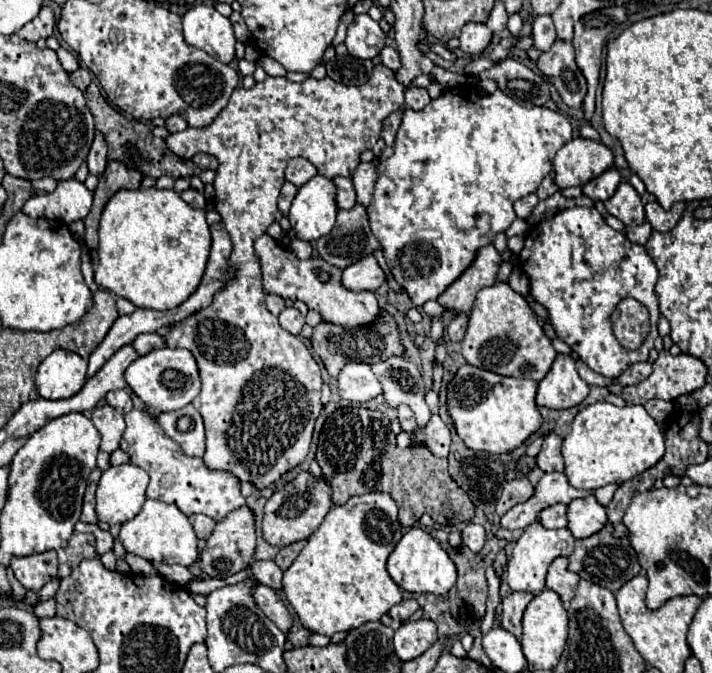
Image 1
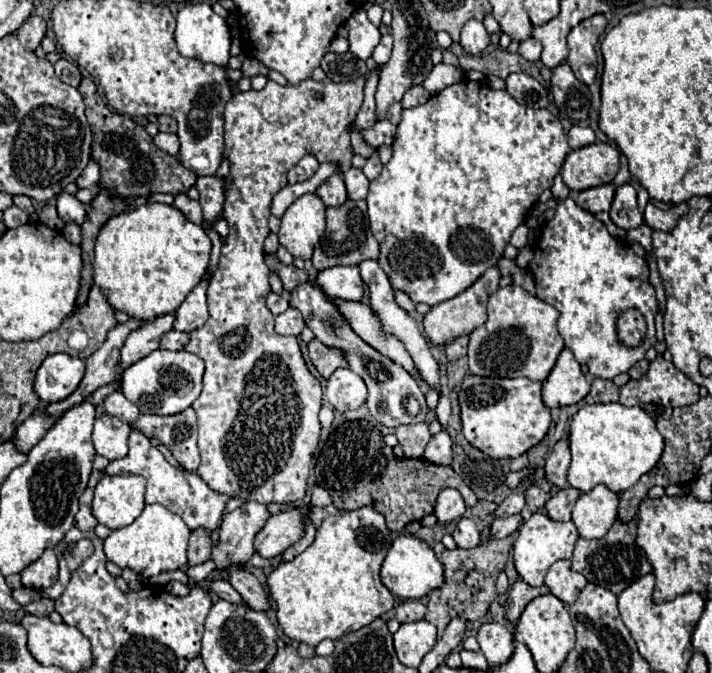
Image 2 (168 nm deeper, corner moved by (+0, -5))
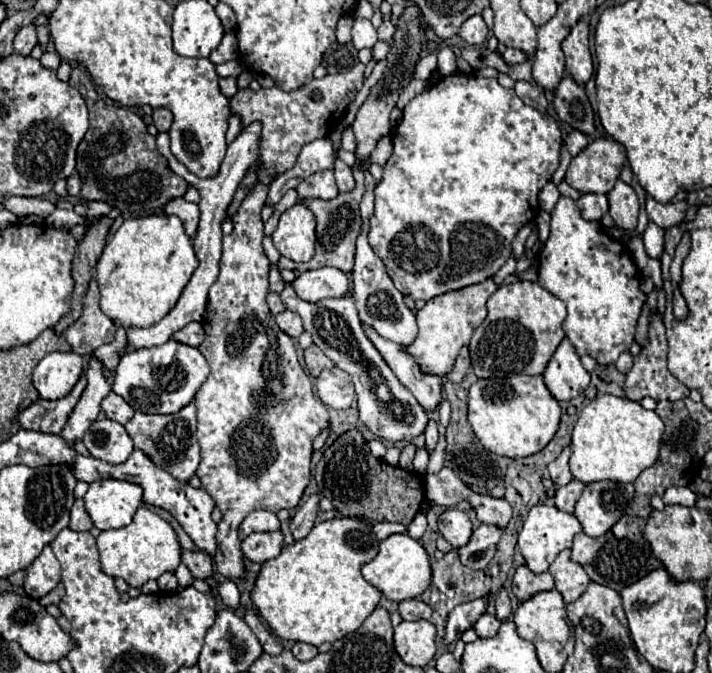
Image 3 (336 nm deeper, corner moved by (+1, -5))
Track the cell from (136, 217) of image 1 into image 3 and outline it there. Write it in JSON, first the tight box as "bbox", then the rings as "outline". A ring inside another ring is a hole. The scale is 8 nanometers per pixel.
{"bbox":[97,215,197,327],"outline":[[[151,215],[145,219],[127,219],[107,241],[97,261],[97,281],[101,289],[101,311],[121,327],[151,327],[159,323],[177,303],[181,291],[197,269],[197,257],[191,239],[183,231],[183,223],[175,215]]]}

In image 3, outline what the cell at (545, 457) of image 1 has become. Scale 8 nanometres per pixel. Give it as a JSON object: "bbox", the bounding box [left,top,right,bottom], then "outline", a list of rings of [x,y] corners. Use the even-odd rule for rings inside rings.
{"bbox":[549,447,573,487],"outline":[[[565,447],[563,453],[561,453],[555,461],[549,463],[549,473],[551,473],[551,479],[553,479],[553,483],[555,483],[557,487],[567,485],[567,483],[573,479],[571,471],[569,471],[569,455],[571,455],[571,449]]]}

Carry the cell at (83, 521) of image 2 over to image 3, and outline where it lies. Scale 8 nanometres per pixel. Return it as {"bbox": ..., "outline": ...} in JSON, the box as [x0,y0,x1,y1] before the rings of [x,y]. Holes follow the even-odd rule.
{"bbox":[69,499,93,531],"outline":[[[77,499],[71,507],[71,521],[69,521],[69,529],[73,531],[89,531],[93,527],[91,523],[91,517],[87,515],[85,511],[85,505],[83,505],[83,499]]]}

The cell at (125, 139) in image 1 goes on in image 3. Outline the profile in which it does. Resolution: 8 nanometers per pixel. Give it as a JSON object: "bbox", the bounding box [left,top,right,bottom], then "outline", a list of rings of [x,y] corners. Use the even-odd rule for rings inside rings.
{"bbox":[69,67,189,219],"outline":[[[73,67],[69,85],[83,95],[89,109],[89,129],[77,147],[77,173],[81,177],[79,197],[105,201],[117,207],[123,219],[137,219],[153,215],[171,199],[185,195],[189,183],[169,169],[165,157],[157,151],[155,137],[147,133],[147,125],[141,117],[127,107],[101,99],[81,67]]]}

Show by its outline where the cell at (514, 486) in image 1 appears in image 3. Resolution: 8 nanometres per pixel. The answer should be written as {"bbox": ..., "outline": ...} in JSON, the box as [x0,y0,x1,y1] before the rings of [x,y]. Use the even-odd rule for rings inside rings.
{"bbox":[467,493,511,529],"outline":[[[471,493],[471,495],[467,495],[467,501],[477,511],[477,519],[481,523],[495,525],[495,527],[503,529],[511,519],[511,505],[505,499],[495,499],[491,495]]]}

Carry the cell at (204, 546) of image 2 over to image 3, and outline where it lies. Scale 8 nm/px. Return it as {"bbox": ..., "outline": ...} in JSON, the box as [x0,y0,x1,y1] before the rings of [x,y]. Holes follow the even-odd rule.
{"bbox":[181,551,213,579],"outline":[[[183,551],[181,561],[187,565],[187,569],[191,571],[191,575],[195,579],[209,579],[213,575],[213,559],[211,555],[199,551]]]}

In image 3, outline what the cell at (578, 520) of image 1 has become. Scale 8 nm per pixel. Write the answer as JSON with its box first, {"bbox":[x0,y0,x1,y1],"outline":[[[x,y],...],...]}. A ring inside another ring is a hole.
{"bbox":[575,481,633,537],"outline":[[[595,481],[585,485],[581,499],[575,505],[575,517],[589,537],[607,533],[627,511],[633,501],[633,483]]]}

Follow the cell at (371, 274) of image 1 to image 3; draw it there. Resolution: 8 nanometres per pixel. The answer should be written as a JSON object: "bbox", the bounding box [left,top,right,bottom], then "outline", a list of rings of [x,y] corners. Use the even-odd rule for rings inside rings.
{"bbox":[291,267,349,303],"outline":[[[321,267],[315,271],[303,271],[291,283],[297,297],[309,303],[317,303],[327,297],[343,297],[349,291],[349,279],[335,267]]]}

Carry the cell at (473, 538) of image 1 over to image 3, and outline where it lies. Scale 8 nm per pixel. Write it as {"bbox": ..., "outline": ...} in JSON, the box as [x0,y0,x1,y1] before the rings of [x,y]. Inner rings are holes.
{"bbox":[437,507,473,549],"outline":[[[451,507],[439,515],[437,523],[439,523],[439,531],[443,539],[451,543],[453,549],[459,549],[469,543],[473,529],[471,529],[471,519],[467,517],[467,513],[459,511],[457,507]]]}

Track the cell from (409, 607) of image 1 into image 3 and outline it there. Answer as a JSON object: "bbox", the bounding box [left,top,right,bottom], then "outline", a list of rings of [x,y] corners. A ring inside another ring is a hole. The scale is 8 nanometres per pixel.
{"bbox":[399,599,431,621],"outline":[[[407,599],[399,603],[399,613],[405,621],[417,621],[417,619],[429,619],[431,607],[423,603],[421,599]]]}

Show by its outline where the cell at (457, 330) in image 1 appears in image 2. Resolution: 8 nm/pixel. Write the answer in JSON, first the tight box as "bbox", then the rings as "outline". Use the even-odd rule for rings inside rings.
{"bbox":[446,335,468,361],"outline":[[[460,335],[446,345],[446,357],[450,361],[454,361],[454,359],[466,355],[466,347],[468,347],[468,335]]]}

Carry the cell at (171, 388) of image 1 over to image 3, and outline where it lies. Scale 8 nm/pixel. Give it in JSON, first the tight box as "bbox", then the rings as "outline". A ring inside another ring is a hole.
{"bbox":[113,339,209,415],"outline":[[[169,339],[159,347],[143,347],[139,351],[129,349],[115,369],[113,391],[123,395],[123,399],[127,399],[135,411],[167,415],[183,409],[195,397],[197,389],[205,383],[207,377],[209,365],[201,351],[197,347]]]}

